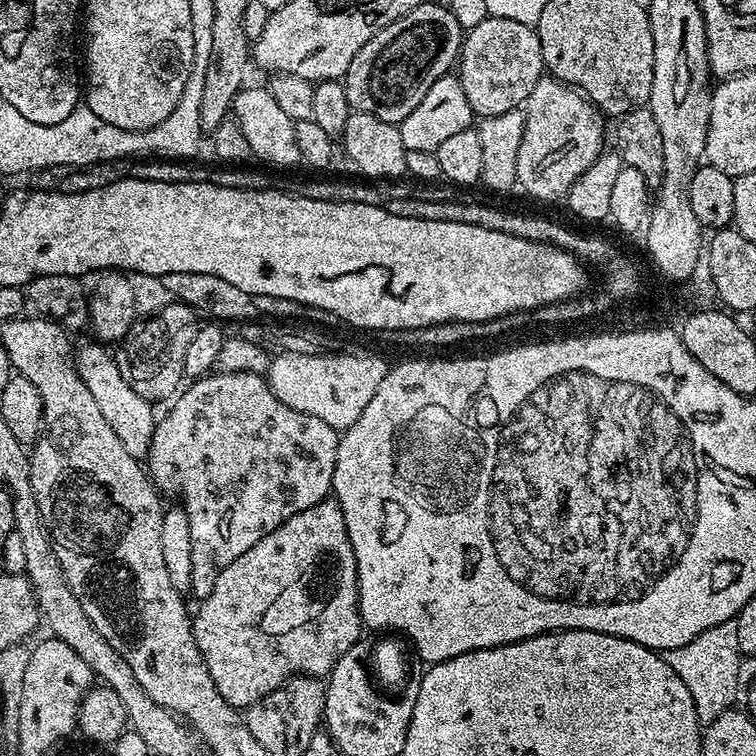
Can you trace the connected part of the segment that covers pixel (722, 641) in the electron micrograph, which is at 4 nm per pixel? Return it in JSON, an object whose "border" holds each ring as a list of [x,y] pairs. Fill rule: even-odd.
{"border":[[[735,619],[722,622],[718,626],[710,626],[710,630],[702,630],[702,634],[698,634],[698,638],[694,638],[690,642],[686,642],[686,646],[667,649],[663,653],[663,658],[670,666],[670,670],[674,670],[678,674],[678,678],[682,678],[686,690],[690,690],[690,698],[694,698],[694,710],[698,714],[701,725],[712,724],[714,718],[718,718],[735,705],[732,703],[735,702],[739,692],[741,695],[740,663],[742,663],[742,657],[738,646],[738,630]]]}

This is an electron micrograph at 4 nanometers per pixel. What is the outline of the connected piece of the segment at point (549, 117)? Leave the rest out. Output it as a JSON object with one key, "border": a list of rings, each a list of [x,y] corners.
{"border":[[[541,78],[528,95],[524,113],[524,129],[522,130],[522,146],[518,146],[518,174],[516,183],[525,188],[536,200],[560,200],[568,195],[570,186],[590,170],[590,166],[605,151],[604,123],[605,117],[599,108],[584,95],[583,92],[564,84],[555,78]]]}

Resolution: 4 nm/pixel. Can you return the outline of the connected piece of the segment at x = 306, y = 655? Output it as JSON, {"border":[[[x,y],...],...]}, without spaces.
{"border":[[[329,498],[318,502],[314,506],[310,506],[308,510],[294,514],[294,518],[286,518],[286,522],[282,522],[282,526],[278,526],[278,530],[267,532],[261,540],[254,542],[254,546],[250,546],[250,550],[246,550],[246,554],[234,558],[234,562],[230,562],[230,566],[226,566],[226,570],[222,570],[222,574],[218,574],[218,582],[214,582],[214,590],[210,590],[210,594],[205,600],[199,601],[198,607],[200,609],[197,612],[195,609],[192,616],[194,642],[206,662],[206,670],[210,670],[210,678],[214,678],[214,686],[218,686],[218,694],[222,694],[222,698],[226,698],[226,702],[230,702],[232,708],[247,710],[251,704],[258,702],[266,694],[278,690],[278,686],[285,684],[292,676],[327,677],[332,667],[338,662],[338,658],[342,658],[342,654],[346,654],[346,650],[350,650],[350,646],[354,646],[362,639],[356,563],[354,562],[354,552],[350,546],[350,534],[346,530],[346,522],[342,518],[342,510],[338,501]]]}

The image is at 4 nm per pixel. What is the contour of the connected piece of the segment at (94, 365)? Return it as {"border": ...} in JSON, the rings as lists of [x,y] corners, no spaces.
{"border":[[[93,343],[75,349],[74,359],[78,374],[82,382],[86,382],[96,405],[102,409],[106,422],[110,422],[110,430],[118,434],[118,442],[122,442],[122,446],[126,446],[126,451],[132,456],[147,457],[148,443],[152,441],[158,419],[157,413],[152,413],[153,401],[142,398],[142,394],[134,394],[134,386],[130,386],[130,382],[124,380],[118,370],[115,355],[111,351],[108,353],[109,349],[103,343]]]}

